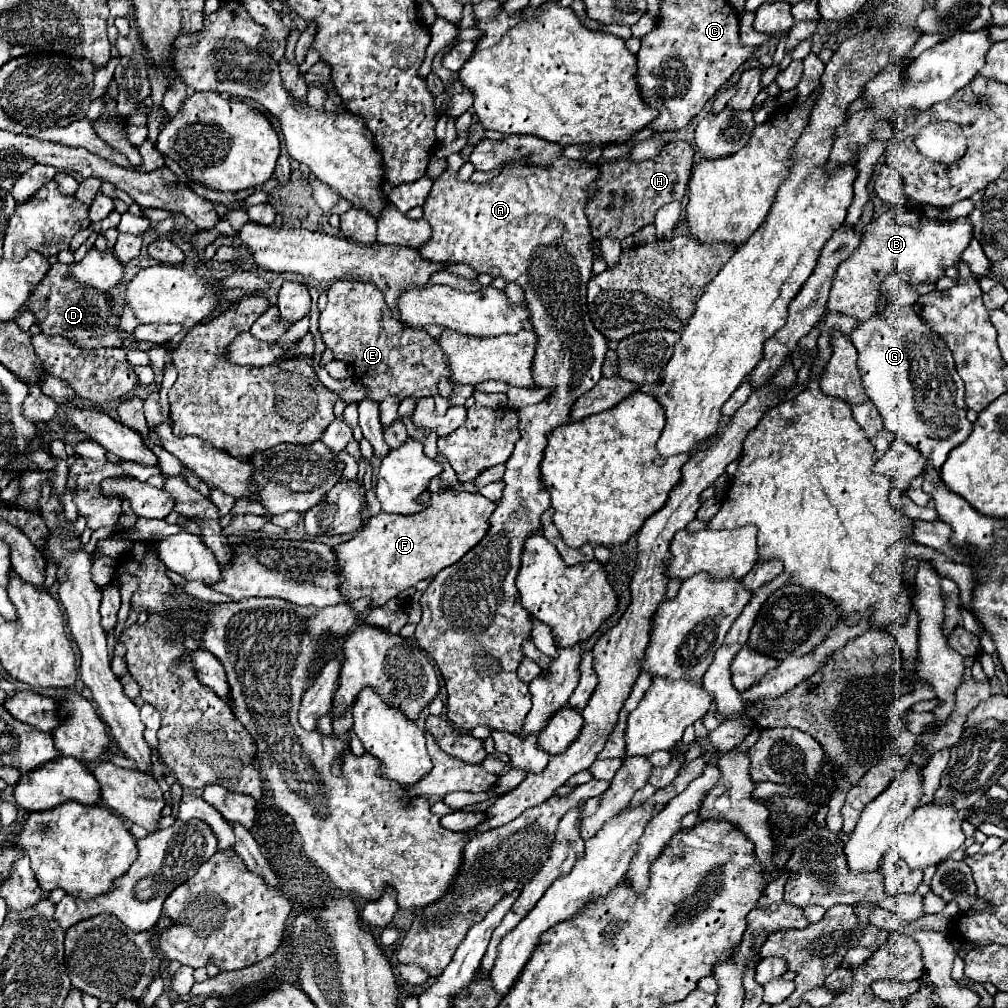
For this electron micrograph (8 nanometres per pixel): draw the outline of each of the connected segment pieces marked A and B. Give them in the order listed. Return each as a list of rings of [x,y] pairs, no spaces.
[[[460,152],[451,154],[447,158],[449,166],[447,170],[433,182],[433,190],[423,206],[425,210],[425,220],[433,226],[433,238],[427,242],[427,246],[423,246],[419,252],[423,258],[431,260],[431,262],[457,262],[457,264],[467,264],[471,268],[475,268],[477,272],[485,272],[485,274],[491,274],[493,278],[501,276],[505,278],[507,282],[515,282],[517,286],[523,288],[525,292],[525,300],[527,300],[527,306],[529,306],[529,320],[533,324],[533,330],[537,332],[539,336],[539,346],[537,346],[537,354],[535,354],[535,362],[533,362],[533,378],[537,382],[539,388],[549,388],[553,394],[543,400],[541,404],[533,404],[533,406],[525,406],[525,408],[519,408],[517,414],[521,418],[521,438],[517,440],[515,444],[515,450],[511,454],[511,458],[507,460],[507,472],[503,476],[503,482],[505,482],[505,490],[503,490],[503,498],[499,500],[495,512],[491,514],[491,528],[487,532],[487,536],[469,552],[465,554],[459,562],[455,562],[453,566],[441,570],[429,584],[429,588],[423,592],[419,604],[421,604],[421,622],[417,624],[415,628],[415,640],[417,644],[429,652],[433,658],[435,658],[435,664],[437,668],[441,670],[441,676],[445,680],[445,688],[447,688],[447,716],[449,716],[449,722],[455,724],[455,728],[463,730],[463,732],[471,732],[473,728],[477,726],[487,726],[491,730],[501,730],[501,732],[511,732],[511,734],[519,734],[523,722],[525,722],[525,716],[527,712],[531,710],[531,694],[529,694],[529,688],[517,678],[517,672],[515,668],[521,664],[521,658],[525,658],[525,654],[521,652],[521,644],[531,636],[531,630],[533,630],[533,622],[531,622],[531,616],[529,612],[519,606],[519,590],[515,586],[515,578],[517,578],[517,572],[519,572],[519,566],[521,566],[521,556],[523,556],[523,546],[525,546],[525,540],[535,534],[535,532],[541,532],[541,512],[545,512],[549,506],[551,506],[551,498],[549,498],[549,492],[545,490],[543,482],[541,482],[541,458],[543,458],[543,450],[547,446],[547,436],[549,432],[553,432],[553,428],[557,426],[563,426],[563,424],[569,424],[571,418],[569,418],[569,410],[573,406],[573,402],[585,394],[589,388],[593,388],[599,378],[601,378],[601,364],[603,364],[603,358],[605,358],[605,352],[607,352],[607,338],[595,330],[595,326],[591,324],[591,318],[589,318],[589,312],[587,312],[587,282],[591,278],[591,262],[593,262],[593,254],[589,254],[589,242],[593,242],[593,236],[591,236],[591,226],[589,226],[589,220],[587,220],[587,214],[585,214],[585,206],[587,202],[593,198],[593,194],[597,192],[597,178],[599,178],[599,168],[597,166],[591,166],[591,164],[581,164],[581,162],[575,162],[575,160],[567,160],[567,158],[557,158],[557,162],[551,162],[549,168],[541,168],[537,166],[537,170],[533,170],[533,166],[527,166],[527,162],[513,162],[509,164],[507,168],[503,168],[501,176],[485,182],[485,184],[475,184],[475,182],[459,182],[455,178],[459,165],[463,165],[469,161],[468,157],[462,157]]]
[[[913,206],[891,208],[865,226],[863,240],[857,252],[841,262],[835,278],[831,296],[827,302],[829,312],[841,312],[857,320],[869,320],[875,312],[875,290],[879,282],[893,274],[905,274],[905,282],[937,282],[945,276],[945,268],[959,262],[961,252],[973,238],[973,224],[969,218],[955,218],[951,222],[937,222],[927,218]]]

